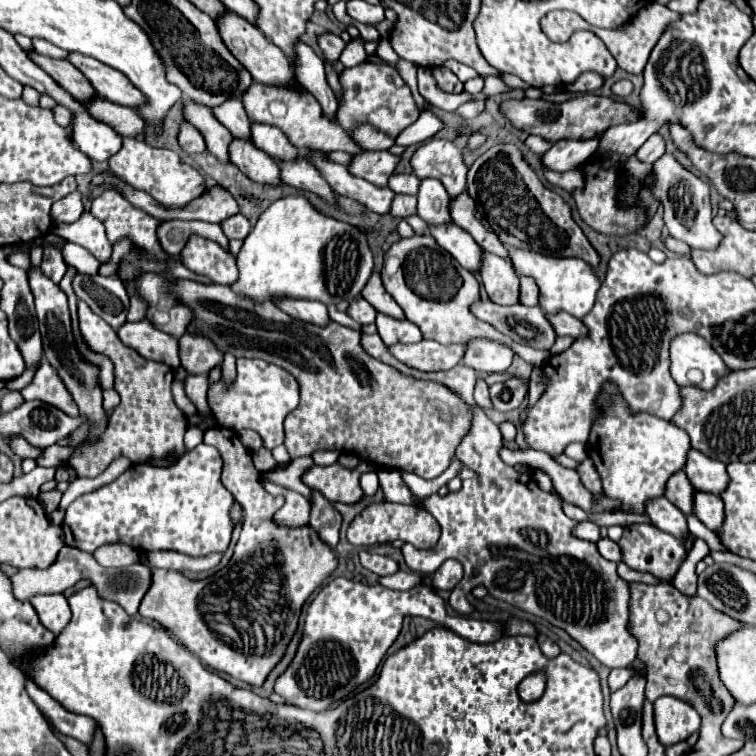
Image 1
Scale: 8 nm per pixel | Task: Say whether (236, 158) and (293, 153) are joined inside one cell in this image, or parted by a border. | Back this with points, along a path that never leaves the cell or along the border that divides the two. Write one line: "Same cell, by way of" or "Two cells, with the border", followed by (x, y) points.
Two cells, with the border (251, 141), (259, 150), (266, 152), (269, 156), (271, 156), (271, 158), (273, 158), (273, 160), (276, 160), (279, 163)

